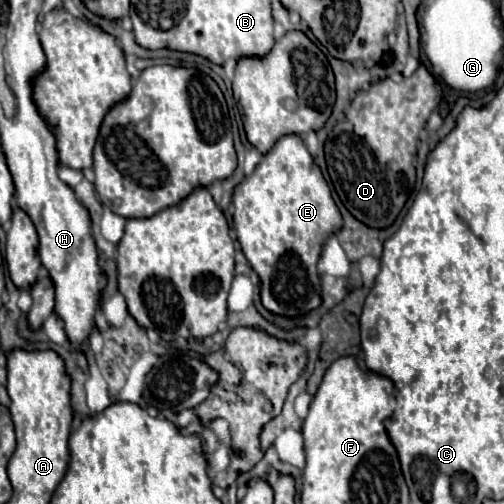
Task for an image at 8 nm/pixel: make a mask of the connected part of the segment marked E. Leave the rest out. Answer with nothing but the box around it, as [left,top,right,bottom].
[234,136,342,318]

